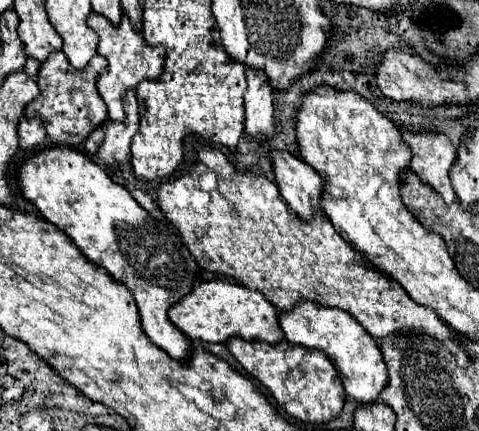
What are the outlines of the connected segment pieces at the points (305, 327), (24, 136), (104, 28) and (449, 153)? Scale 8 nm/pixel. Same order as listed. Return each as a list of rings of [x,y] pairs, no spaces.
[[[299,302],[295,310],[279,316],[279,324],[283,328],[285,340],[289,340],[291,344],[315,348],[329,356],[329,360],[335,364],[341,376],[343,388],[349,398],[353,398],[359,404],[377,402],[381,390],[387,386],[389,380],[383,354],[377,346],[377,340],[371,334],[363,332],[363,326],[359,326],[357,320],[351,320],[347,312],[339,308],[323,308],[313,302]]]
[[[21,118],[21,122],[19,122],[19,144],[25,152],[37,150],[45,142],[45,138],[47,138],[47,134],[45,134],[41,120]]]
[[[91,12],[87,24],[99,34],[97,54],[105,56],[109,62],[107,68],[97,78],[97,90],[107,104],[109,120],[123,122],[127,116],[125,108],[123,108],[123,96],[127,94],[129,88],[137,88],[137,84],[143,80],[159,80],[161,78],[163,62],[165,62],[165,48],[163,46],[147,46],[143,36],[131,28],[127,16],[123,16],[119,26],[113,26],[105,16]]]
[[[403,132],[403,142],[413,152],[411,170],[429,184],[445,200],[445,204],[453,204],[457,196],[451,186],[451,166],[455,164],[457,150],[449,138],[443,134]]]

